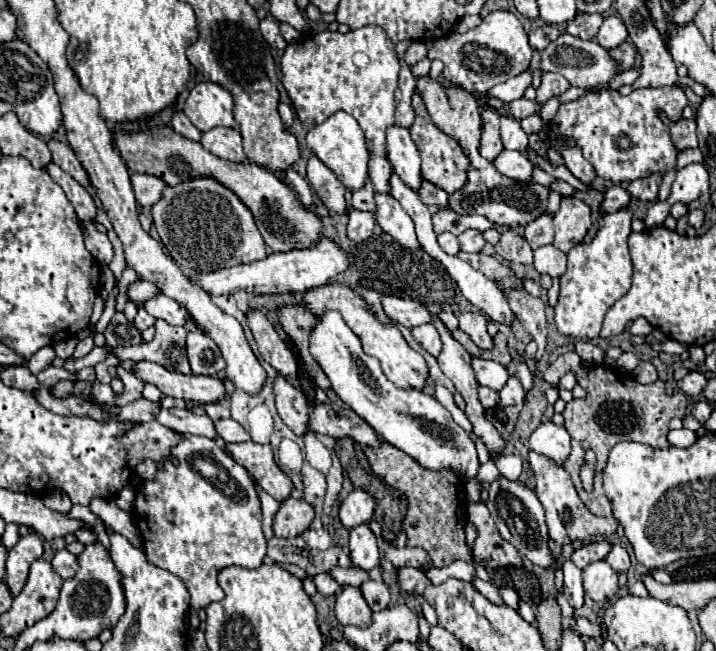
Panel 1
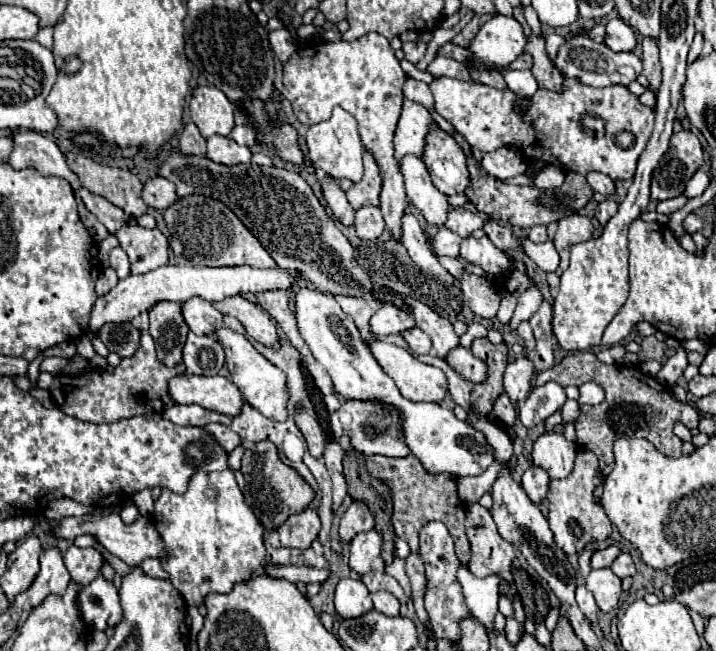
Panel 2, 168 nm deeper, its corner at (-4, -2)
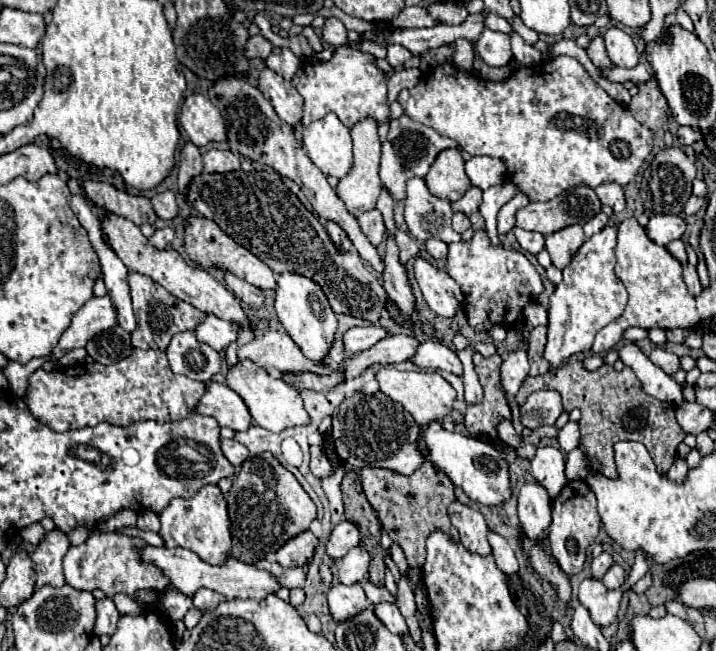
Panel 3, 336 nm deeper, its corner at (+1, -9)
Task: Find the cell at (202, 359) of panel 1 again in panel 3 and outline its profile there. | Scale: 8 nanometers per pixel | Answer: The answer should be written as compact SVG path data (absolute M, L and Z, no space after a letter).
M195 331L173 335L165 353L173 373L181 373L203 383L207 383L221 367L221 355L213 347L197 341Z

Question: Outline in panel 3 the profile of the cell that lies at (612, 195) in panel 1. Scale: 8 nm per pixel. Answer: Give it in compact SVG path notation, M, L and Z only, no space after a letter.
M599 213L599 215L595 215L593 219L589 219L589 221L583 225L583 231L585 231L587 237L591 237L591 235L599 233L607 223L609 223L609 217L607 217L605 213Z

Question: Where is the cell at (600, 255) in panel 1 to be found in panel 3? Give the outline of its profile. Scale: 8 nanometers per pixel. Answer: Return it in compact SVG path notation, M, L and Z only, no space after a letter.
M607 225L601 233L589 237L563 269L563 281L549 299L549 339L543 357L549 361L551 369L557 369L573 353L589 351L597 331L615 321L627 305L625 285L613 271L615 239L617 225Z

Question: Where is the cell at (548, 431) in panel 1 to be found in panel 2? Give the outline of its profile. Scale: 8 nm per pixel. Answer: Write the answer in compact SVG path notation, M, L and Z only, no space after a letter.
M544 432L534 442L532 460L536 466L544 468L550 478L566 478L574 468L578 446L566 440L560 432Z

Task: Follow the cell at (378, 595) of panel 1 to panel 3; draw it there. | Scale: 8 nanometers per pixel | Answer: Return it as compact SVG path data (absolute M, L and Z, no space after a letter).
M379 603L375 609L375 615L387 625L387 629L391 633L397 633L397 635L409 633L409 627L407 627L407 623L395 603Z

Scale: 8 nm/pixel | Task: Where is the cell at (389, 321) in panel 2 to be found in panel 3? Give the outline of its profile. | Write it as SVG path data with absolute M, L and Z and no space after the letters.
M379 325L353 327L353 329L345 331L343 347L345 347L345 353L355 355L359 351L367 351L369 347L373 347L383 337L387 337L387 331L383 327L379 327Z

